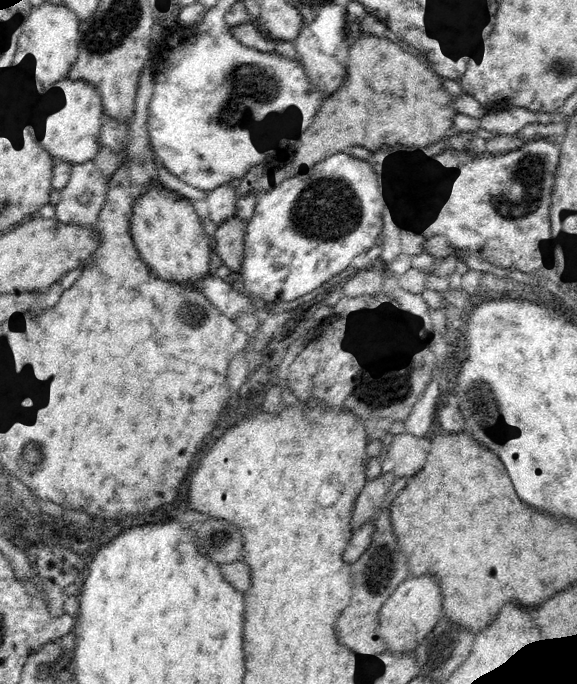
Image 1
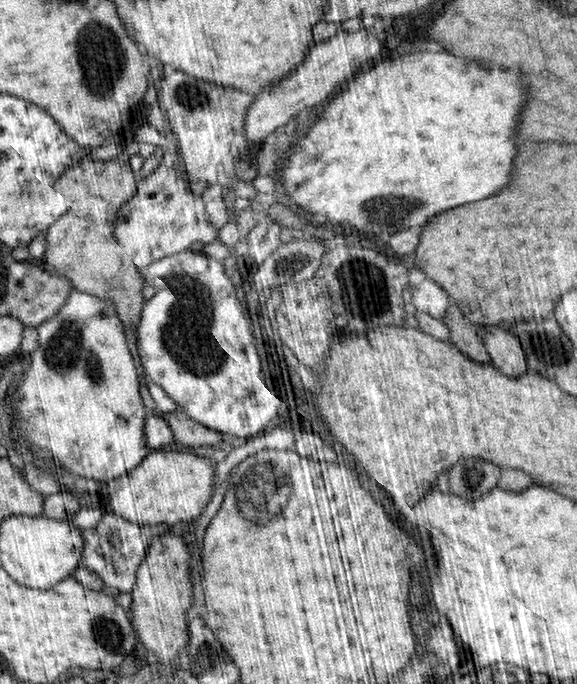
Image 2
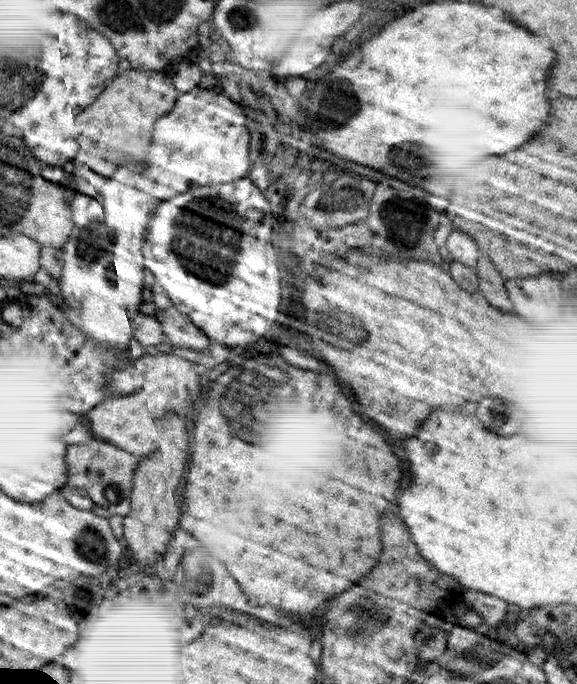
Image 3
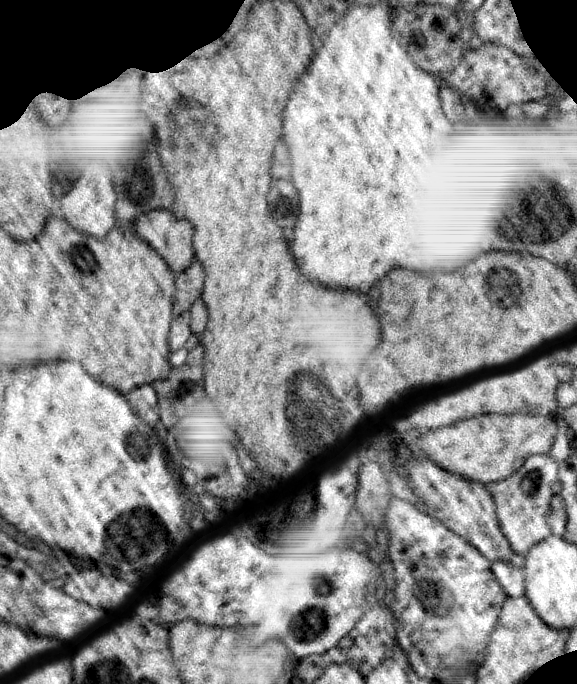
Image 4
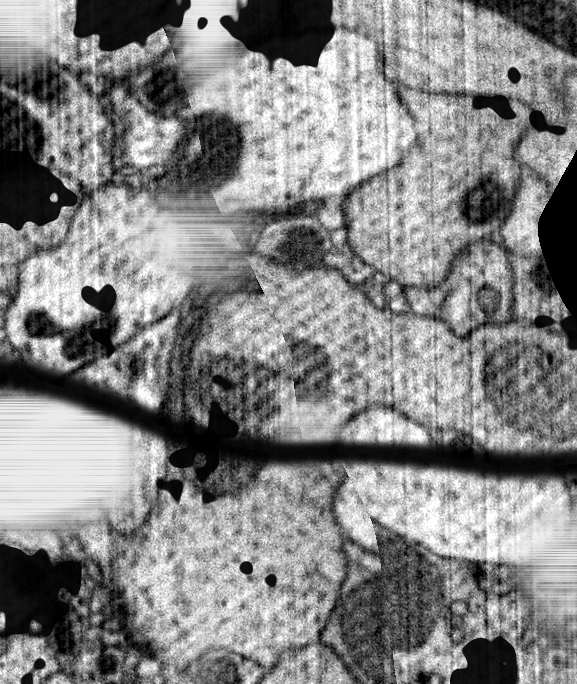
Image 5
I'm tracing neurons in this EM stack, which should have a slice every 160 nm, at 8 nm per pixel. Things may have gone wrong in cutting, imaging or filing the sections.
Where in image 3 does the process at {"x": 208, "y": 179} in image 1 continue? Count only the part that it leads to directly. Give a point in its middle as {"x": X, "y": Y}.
{"x": 203, "y": 141}

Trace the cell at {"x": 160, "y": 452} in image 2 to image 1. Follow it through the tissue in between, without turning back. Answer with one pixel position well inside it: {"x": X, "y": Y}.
{"x": 168, "y": 236}

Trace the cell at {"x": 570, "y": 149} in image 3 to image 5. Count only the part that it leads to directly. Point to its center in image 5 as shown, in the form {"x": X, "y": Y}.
{"x": 424, "y": 211}

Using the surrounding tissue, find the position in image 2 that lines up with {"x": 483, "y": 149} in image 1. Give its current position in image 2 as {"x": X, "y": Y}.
{"x": 166, "y": 147}

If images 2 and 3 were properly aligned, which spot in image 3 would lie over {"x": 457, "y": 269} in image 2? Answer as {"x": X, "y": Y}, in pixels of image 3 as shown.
{"x": 502, "y": 221}

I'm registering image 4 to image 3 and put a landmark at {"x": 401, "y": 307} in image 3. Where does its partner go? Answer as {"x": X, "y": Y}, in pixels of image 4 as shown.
{"x": 253, "y": 340}

